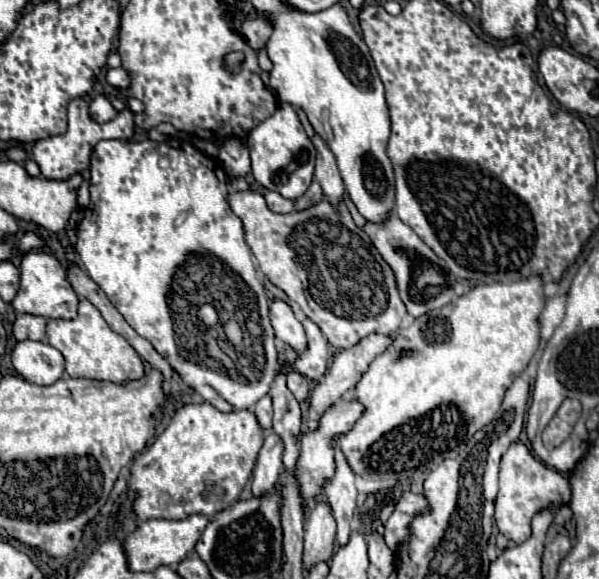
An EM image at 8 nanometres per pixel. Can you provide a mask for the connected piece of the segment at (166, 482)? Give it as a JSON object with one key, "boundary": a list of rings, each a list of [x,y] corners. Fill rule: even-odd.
{"boundary":[[[210,403],[184,405],[176,411],[168,427],[156,441],[134,457],[128,477],[128,493],[132,493],[132,513],[136,521],[148,519],[186,519],[190,515],[218,513],[240,497],[246,481],[252,475],[258,451],[262,447],[262,429],[252,411],[222,413]]]}

